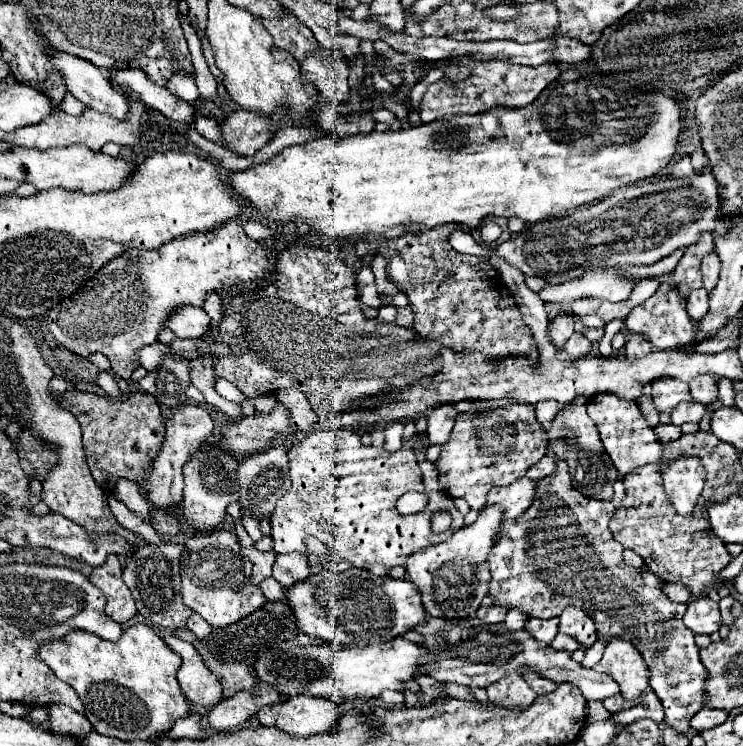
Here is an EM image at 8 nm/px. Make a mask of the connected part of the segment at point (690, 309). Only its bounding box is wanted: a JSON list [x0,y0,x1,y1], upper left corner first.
[687,288,709,322]

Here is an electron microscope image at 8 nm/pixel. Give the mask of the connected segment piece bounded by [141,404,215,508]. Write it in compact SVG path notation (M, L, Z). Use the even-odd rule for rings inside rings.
M185 404L181 408L171 410L167 424L165 424L165 442L153 462L153 470L151 476L141 482L141 492L145 492L147 500L155 506L175 506L177 502L183 500L183 464L191 458L191 452L199 448L201 442L205 442L209 438L209 434L213 434L213 420L209 416L209 410L197 406L197 404Z

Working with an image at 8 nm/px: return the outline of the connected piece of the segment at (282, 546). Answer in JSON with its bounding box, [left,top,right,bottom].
[271,430,463,576]

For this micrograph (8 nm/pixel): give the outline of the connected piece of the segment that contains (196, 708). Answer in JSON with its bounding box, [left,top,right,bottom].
[163,634,223,730]

